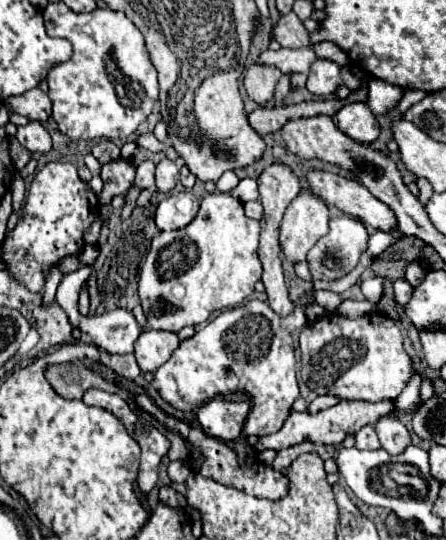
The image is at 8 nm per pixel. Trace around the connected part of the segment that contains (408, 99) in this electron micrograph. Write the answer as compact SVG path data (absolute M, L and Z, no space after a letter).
M406 90L398 104L398 108L404 114L413 104L421 101L427 94L420 90Z

